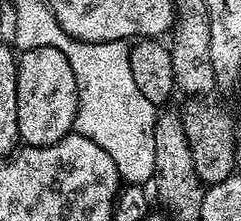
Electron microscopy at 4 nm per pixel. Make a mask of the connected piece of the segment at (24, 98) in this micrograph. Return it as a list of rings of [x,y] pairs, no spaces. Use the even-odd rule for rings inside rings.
[[[24,49],[19,57],[17,71],[17,123],[19,136],[24,146],[52,145],[66,137],[75,127],[77,115],[77,79],[73,79],[73,67],[69,67],[69,59],[56,49]]]

